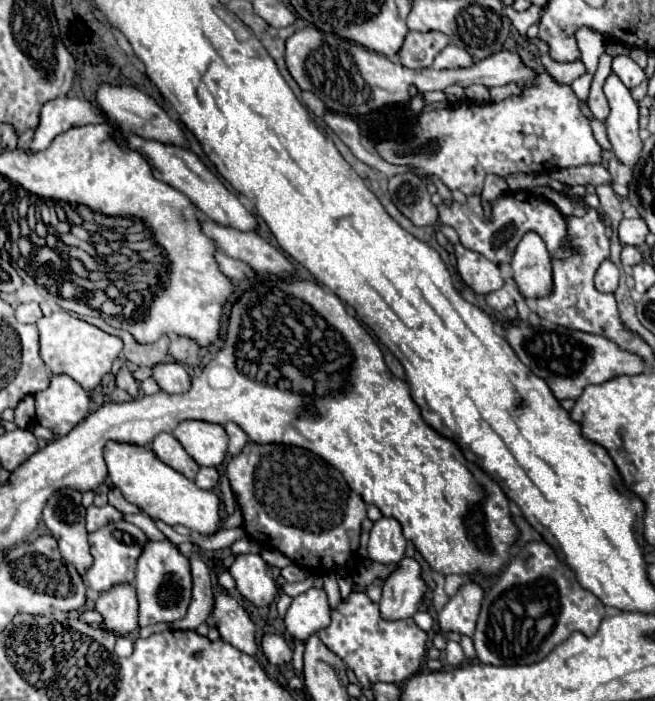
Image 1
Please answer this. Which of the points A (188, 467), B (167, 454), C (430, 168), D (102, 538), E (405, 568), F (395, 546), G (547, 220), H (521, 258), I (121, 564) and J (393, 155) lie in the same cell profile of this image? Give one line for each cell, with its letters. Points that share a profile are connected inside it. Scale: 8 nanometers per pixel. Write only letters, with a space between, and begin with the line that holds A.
A B
C J
D I
E
F
G
H

